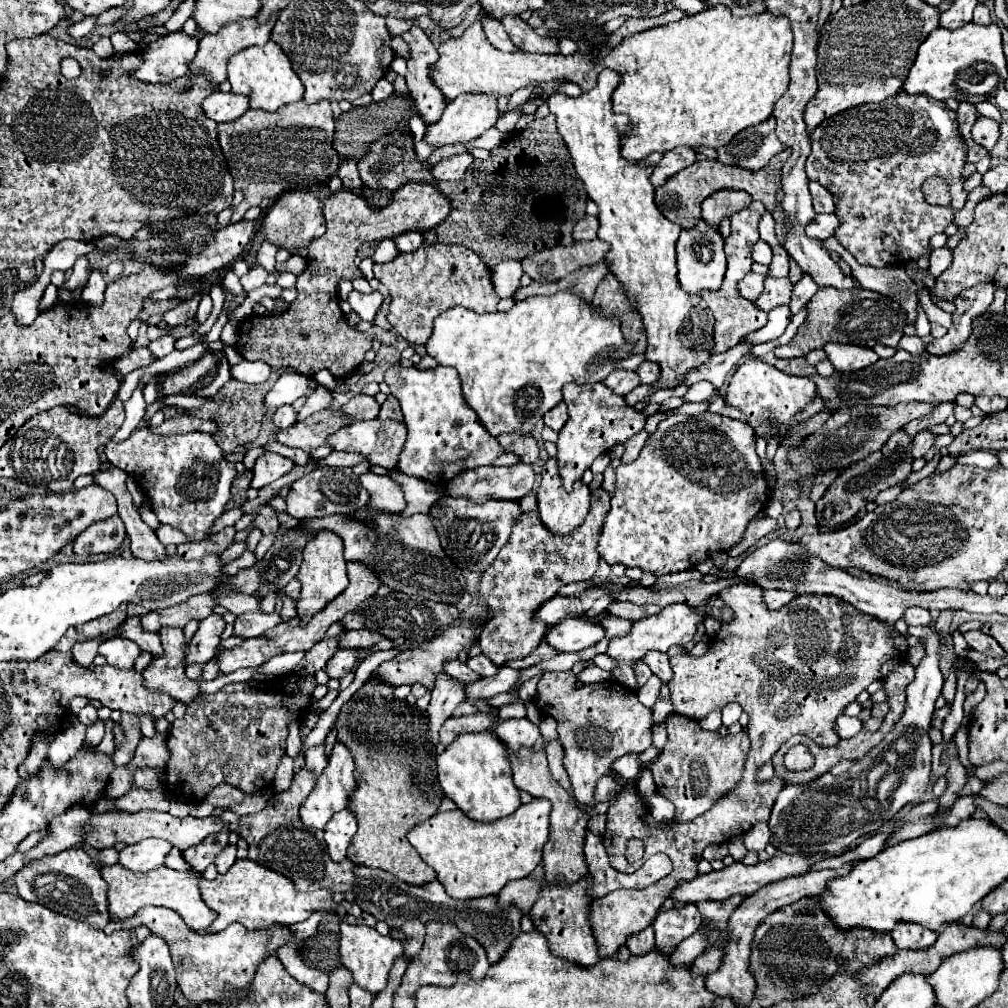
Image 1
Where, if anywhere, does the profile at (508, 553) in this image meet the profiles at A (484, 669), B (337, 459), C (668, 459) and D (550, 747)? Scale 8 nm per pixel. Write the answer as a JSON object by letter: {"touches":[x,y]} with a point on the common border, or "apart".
{"A":{"touches":[490,660]},"B":"apart","C":{"touches":[602,527]},"D":"apart"}

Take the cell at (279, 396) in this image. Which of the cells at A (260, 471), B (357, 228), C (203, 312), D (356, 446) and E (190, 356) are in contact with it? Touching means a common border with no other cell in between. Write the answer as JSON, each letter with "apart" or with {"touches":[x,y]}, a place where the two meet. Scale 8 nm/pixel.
{"A":"apart","B":{"touches":[305,374]},"C":"apart","D":"apart","E":"apart"}

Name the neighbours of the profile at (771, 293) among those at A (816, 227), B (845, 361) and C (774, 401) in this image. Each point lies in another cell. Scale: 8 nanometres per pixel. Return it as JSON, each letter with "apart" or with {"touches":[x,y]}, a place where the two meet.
{"A":"apart","B":"apart","C":"apart"}

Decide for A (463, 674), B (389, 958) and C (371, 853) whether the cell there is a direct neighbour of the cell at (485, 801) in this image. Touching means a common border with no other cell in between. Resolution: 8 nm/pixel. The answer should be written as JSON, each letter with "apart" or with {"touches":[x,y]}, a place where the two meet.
{"A":"apart","B":"apart","C":{"touches":[436,777]}}

